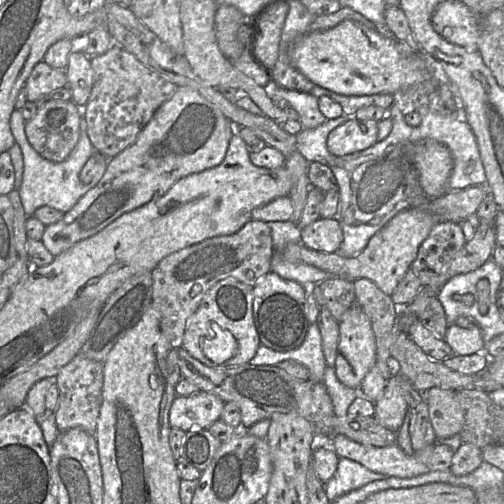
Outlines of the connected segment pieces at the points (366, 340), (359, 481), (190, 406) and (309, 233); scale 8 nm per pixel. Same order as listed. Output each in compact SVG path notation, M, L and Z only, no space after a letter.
M355 303L339 322L335 373L347 387L359 390L366 374L376 364L376 342L371 322Z
M339 458L337 470L325 483L324 489L328 500L332 502L352 490L385 478L385 475L373 472L354 460Z
M204 391L188 397L176 395L169 411L169 425L185 433L208 429L220 420L224 404L217 395Z
M320 217L310 225L301 228L301 243L315 251L337 252L342 240L342 228L335 218Z

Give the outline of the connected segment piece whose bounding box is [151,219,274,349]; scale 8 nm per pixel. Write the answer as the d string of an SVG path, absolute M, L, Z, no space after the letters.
M252 219L234 234L206 239L161 259L151 271L151 305L159 314L161 332L171 349L182 347L186 321L197 310L213 285L232 277L254 287L270 271L273 254L272 235L268 223Z

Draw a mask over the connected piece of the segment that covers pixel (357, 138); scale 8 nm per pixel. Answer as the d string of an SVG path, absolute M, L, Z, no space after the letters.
M351 119L334 128L327 137L327 149L335 156L344 156L369 148L377 141L378 122L372 119Z

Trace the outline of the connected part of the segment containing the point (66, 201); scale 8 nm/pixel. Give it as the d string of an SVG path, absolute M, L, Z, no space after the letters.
M14 109L10 116L10 129L16 143L20 146L23 155L24 173L19 188L19 194L24 211L27 217L31 217L34 215L37 208L41 206L50 206L66 213L87 191L97 185L101 180L107 168L107 157L101 154L94 154L97 159L95 174L92 180L85 184L81 182L79 174L85 163L94 153L94 148L89 140L84 118L80 124L80 137L76 146L68 157L61 162L49 161L35 151L27 139L25 133L25 122L26 120L24 119L20 109Z

